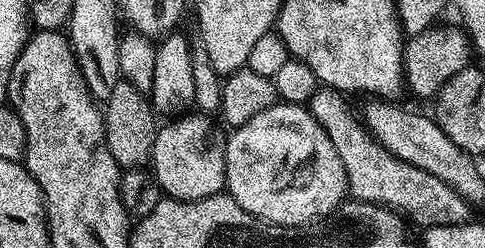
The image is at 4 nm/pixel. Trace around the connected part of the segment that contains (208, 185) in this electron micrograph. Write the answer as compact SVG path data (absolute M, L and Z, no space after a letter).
M209 113L182 114L174 123L158 126L151 168L156 186L170 199L199 201L203 197L220 195L225 186L226 132L217 128L218 120Z

